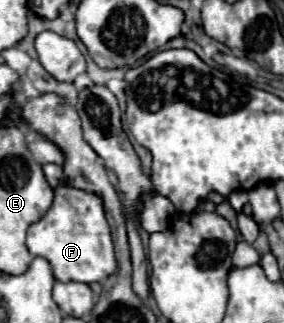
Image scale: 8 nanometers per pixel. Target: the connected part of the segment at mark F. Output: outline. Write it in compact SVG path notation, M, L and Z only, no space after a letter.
M61 182L55 188L53 204L45 212L45 216L29 226L27 248L33 256L49 260L53 274L59 282L105 282L117 270L113 242L101 198L85 190L77 190L67 182Z

